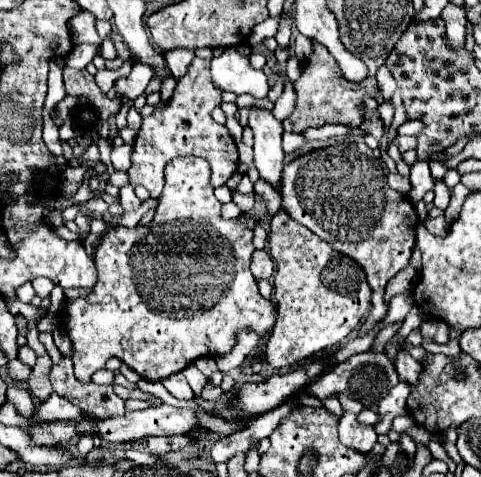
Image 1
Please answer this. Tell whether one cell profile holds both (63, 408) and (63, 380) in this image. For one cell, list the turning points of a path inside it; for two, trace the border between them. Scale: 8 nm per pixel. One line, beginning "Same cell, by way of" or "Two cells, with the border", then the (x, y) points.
Two cells, with the border (54, 392), (69, 399), (74, 405), (86, 411), (87, 416)

